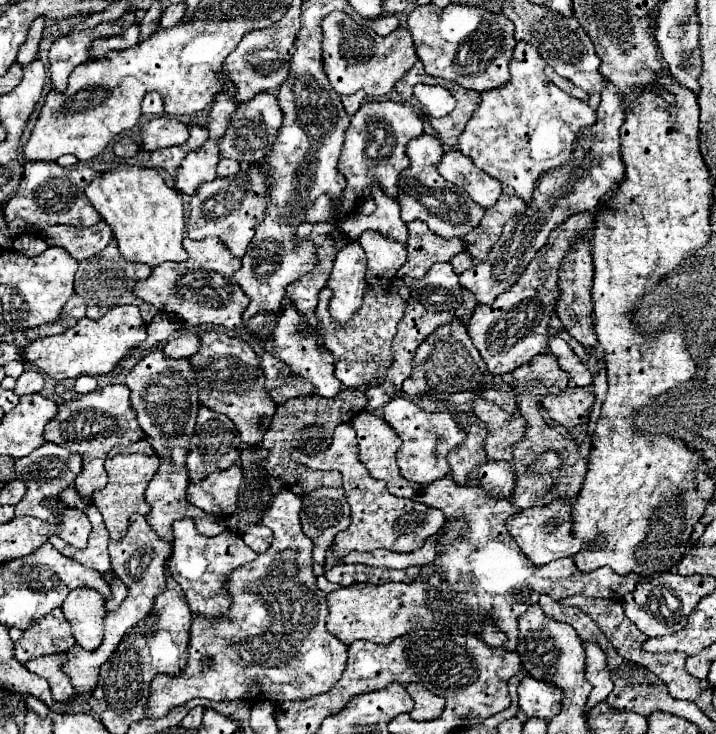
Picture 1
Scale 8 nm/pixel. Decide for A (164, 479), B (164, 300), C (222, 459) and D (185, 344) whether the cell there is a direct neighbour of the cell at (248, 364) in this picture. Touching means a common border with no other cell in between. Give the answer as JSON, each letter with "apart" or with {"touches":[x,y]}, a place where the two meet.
{"A":{"touches":[196,380]},"B":{"touches":[217,328]},"C":{"touches":[228,418]},"D":{"touches":[199,345]}}

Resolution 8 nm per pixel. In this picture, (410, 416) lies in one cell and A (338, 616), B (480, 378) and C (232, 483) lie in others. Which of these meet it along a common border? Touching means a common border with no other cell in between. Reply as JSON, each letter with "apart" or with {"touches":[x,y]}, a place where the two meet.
{"A":{"touches":[397,452]},"B":{"touches":[407,397]},"C":"apart"}

